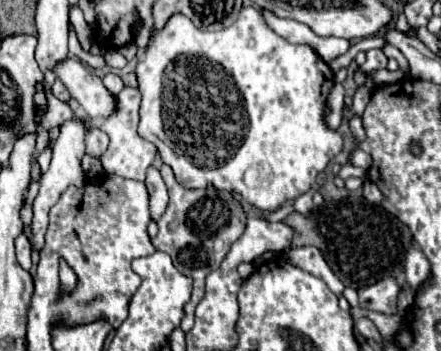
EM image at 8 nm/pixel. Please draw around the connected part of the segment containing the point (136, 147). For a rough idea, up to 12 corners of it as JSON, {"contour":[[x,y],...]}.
{"contour":[[117,94],[103,170],[143,182],[157,148],[137,134],[141,94]]}

